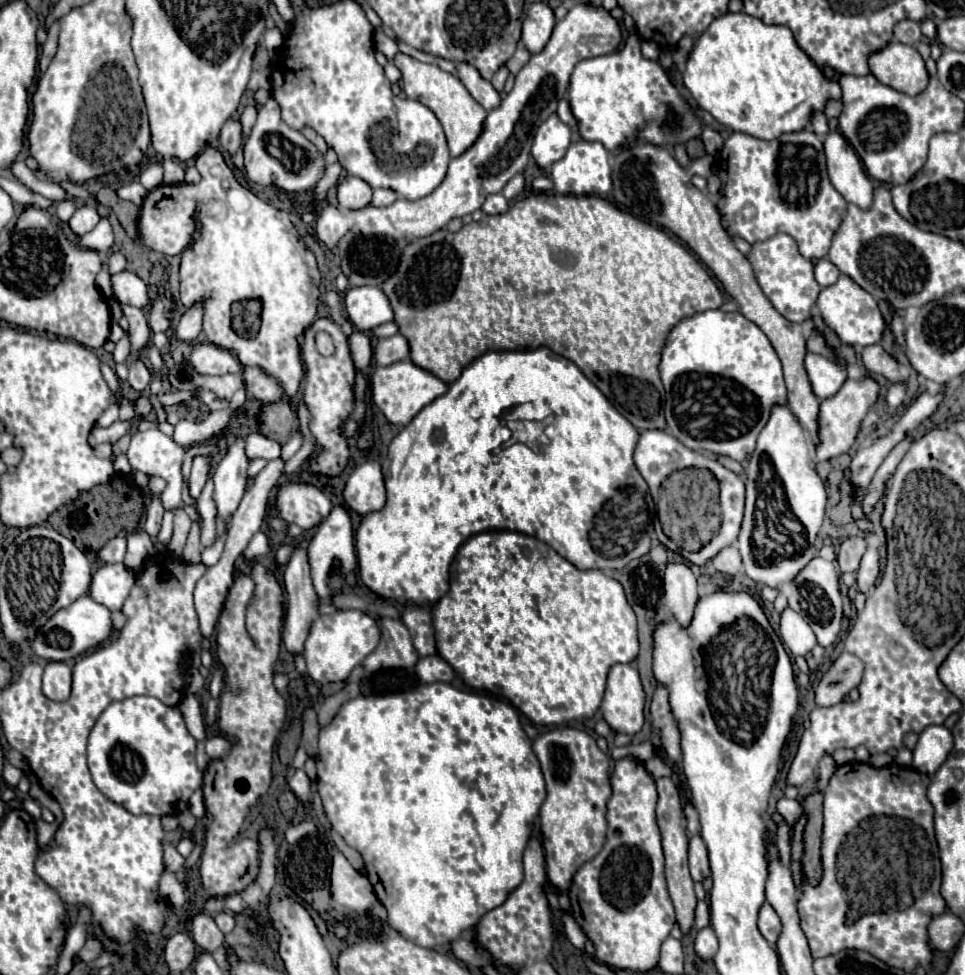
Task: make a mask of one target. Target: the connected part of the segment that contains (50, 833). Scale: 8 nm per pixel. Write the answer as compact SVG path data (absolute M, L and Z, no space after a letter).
M38 823L38 825L36 825L40 851L44 851L44 849L50 845L50 841L52 841L52 837L54 837L54 833L56 833L56 827L58 827L56 823L52 823L52 825L48 825L48 823Z

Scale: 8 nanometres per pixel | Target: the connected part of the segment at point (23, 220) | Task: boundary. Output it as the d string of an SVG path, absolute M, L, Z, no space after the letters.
M28 207L20 217L18 217L18 223L16 223L16 231L22 231L26 227L50 227L52 221L50 221L50 215L42 209L34 209L34 207Z

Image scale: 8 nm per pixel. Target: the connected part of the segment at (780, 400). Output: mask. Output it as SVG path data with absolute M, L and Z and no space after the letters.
M720 309L696 313L682 319L668 335L662 349L660 377L666 387L666 421L668 433L696 451L728 455L736 461L752 455L758 433L770 419L774 405L786 405L786 383L782 365L768 337L742 313L724 313Z

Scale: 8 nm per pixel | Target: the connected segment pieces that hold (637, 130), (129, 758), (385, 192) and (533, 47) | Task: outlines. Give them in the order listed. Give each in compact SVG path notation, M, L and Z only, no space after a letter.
M630 35L622 51L580 61L570 77L568 103L570 103L572 115L578 123L576 135L584 141L598 141L608 151L614 151L622 143L640 139L640 141L648 141L654 145L662 145L664 149L668 149L672 153L676 143L686 143L688 139L698 137L702 133L702 121L694 117L692 109L682 99L680 91L672 85L670 77L660 67L660 63L650 61L642 55L638 35Z
M130 697L112 703L90 731L87 763L96 787L134 815L180 815L188 807L190 795L202 785L202 773L196 767L196 741L188 733L180 709L168 707L154 697Z
M374 189L372 205L386 207L386 205L392 205L396 199L398 199L398 193L394 193L392 189Z
M544 1L530 5L530 9L526 11L526 19L522 21L522 43L532 55L540 53L546 47L554 23L554 13Z

